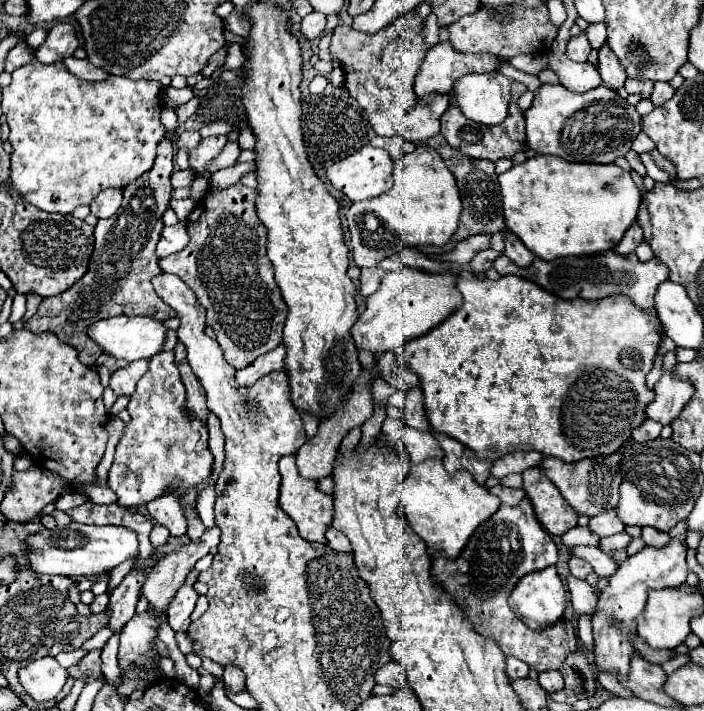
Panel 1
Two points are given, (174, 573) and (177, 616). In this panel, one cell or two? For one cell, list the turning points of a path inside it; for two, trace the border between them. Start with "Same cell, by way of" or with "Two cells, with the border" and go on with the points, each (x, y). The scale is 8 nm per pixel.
Two cells, with the border (165, 613), (176, 592), (181, 588), (181, 585), (185, 584), (186, 578), (194, 569)

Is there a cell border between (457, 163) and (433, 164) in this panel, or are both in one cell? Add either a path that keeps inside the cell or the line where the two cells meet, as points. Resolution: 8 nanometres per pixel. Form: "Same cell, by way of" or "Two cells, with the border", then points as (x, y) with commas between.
Two cells, with the border (425, 144), (430, 148), (434, 148), (442, 156), (442, 160), (446, 163), (448, 170), (456, 178), (461, 194), (463, 216), (453, 239)

